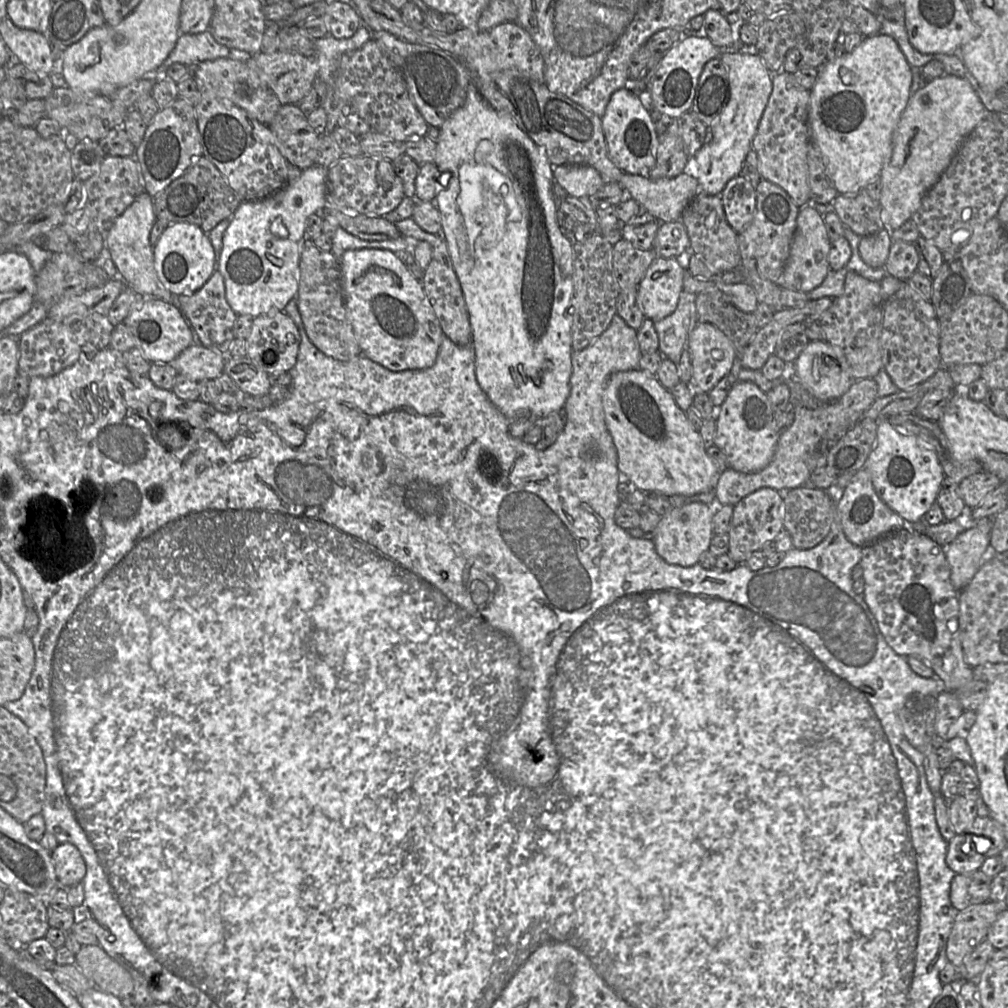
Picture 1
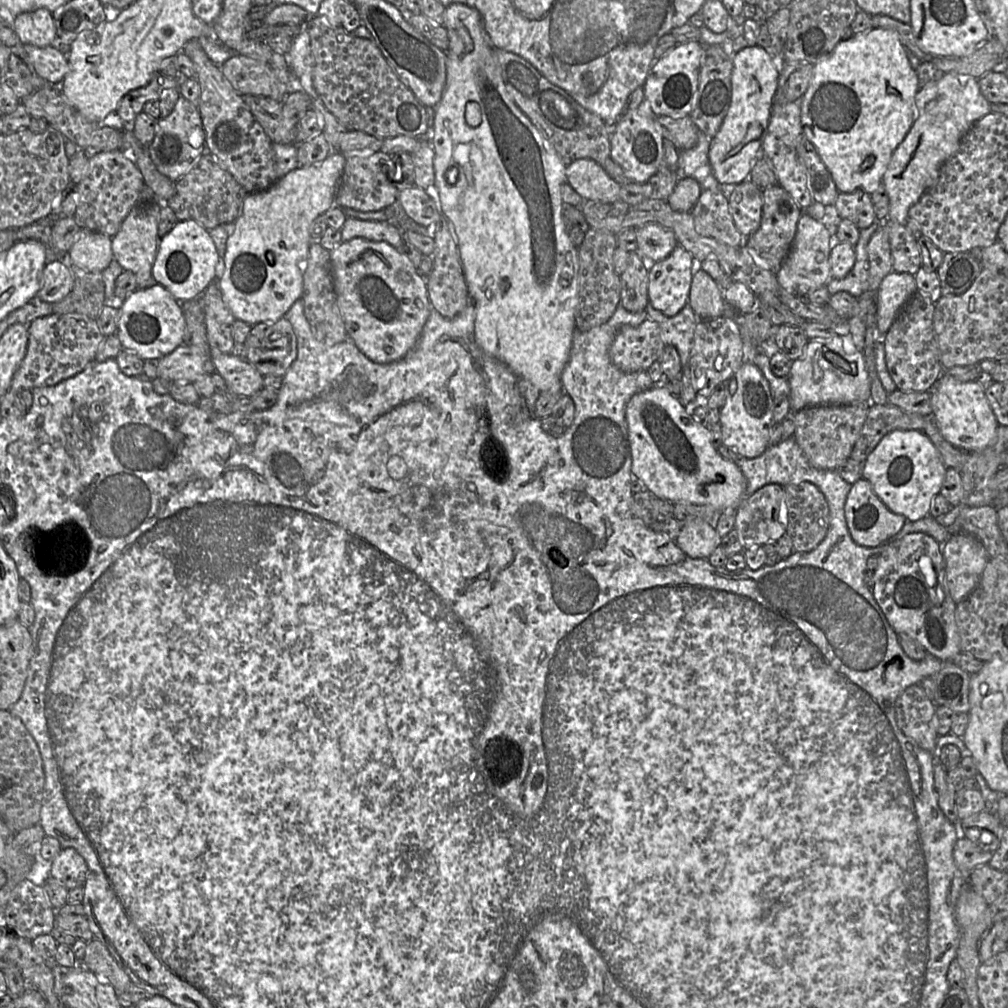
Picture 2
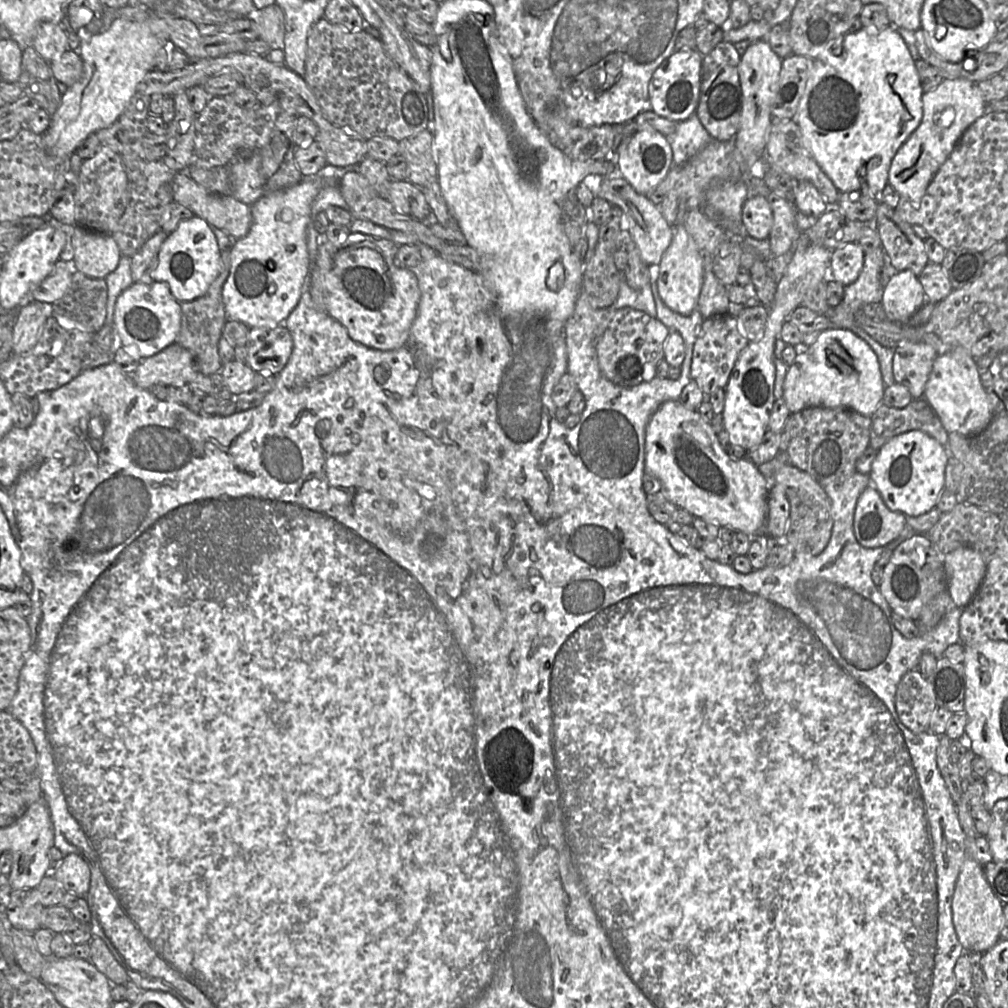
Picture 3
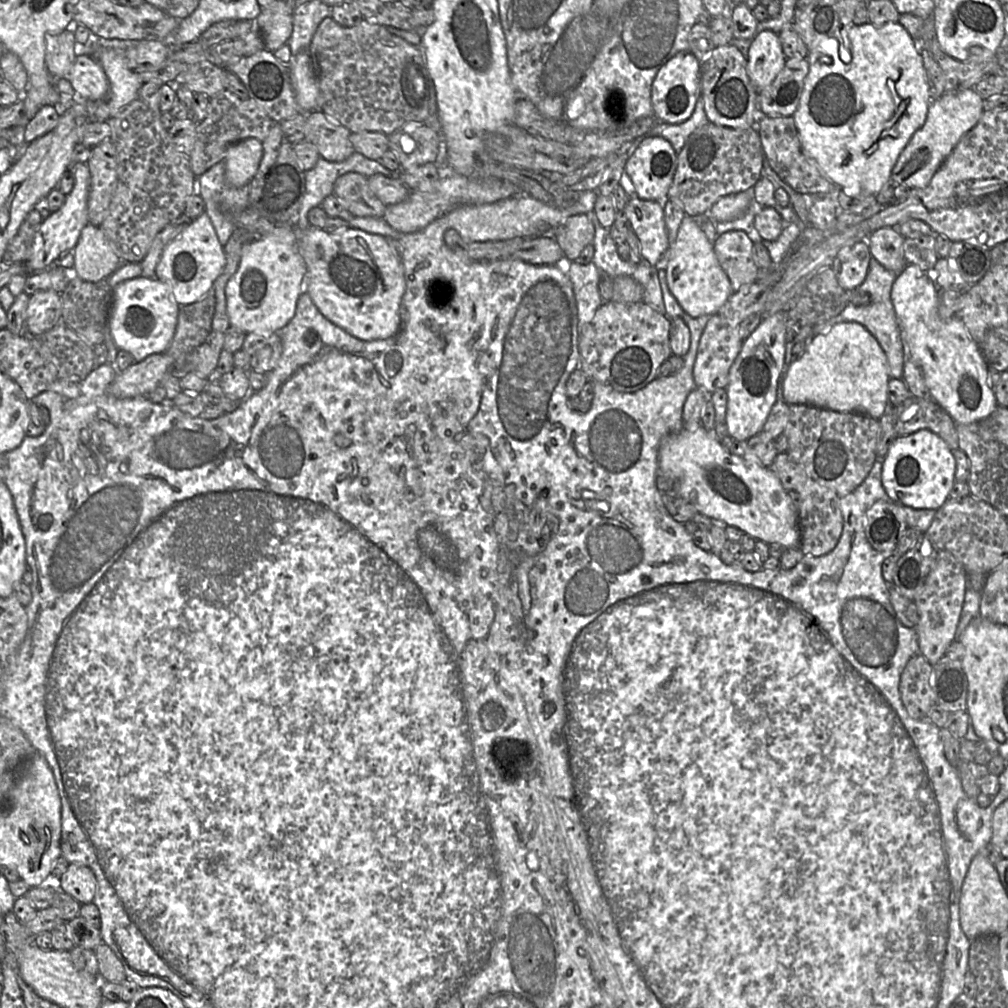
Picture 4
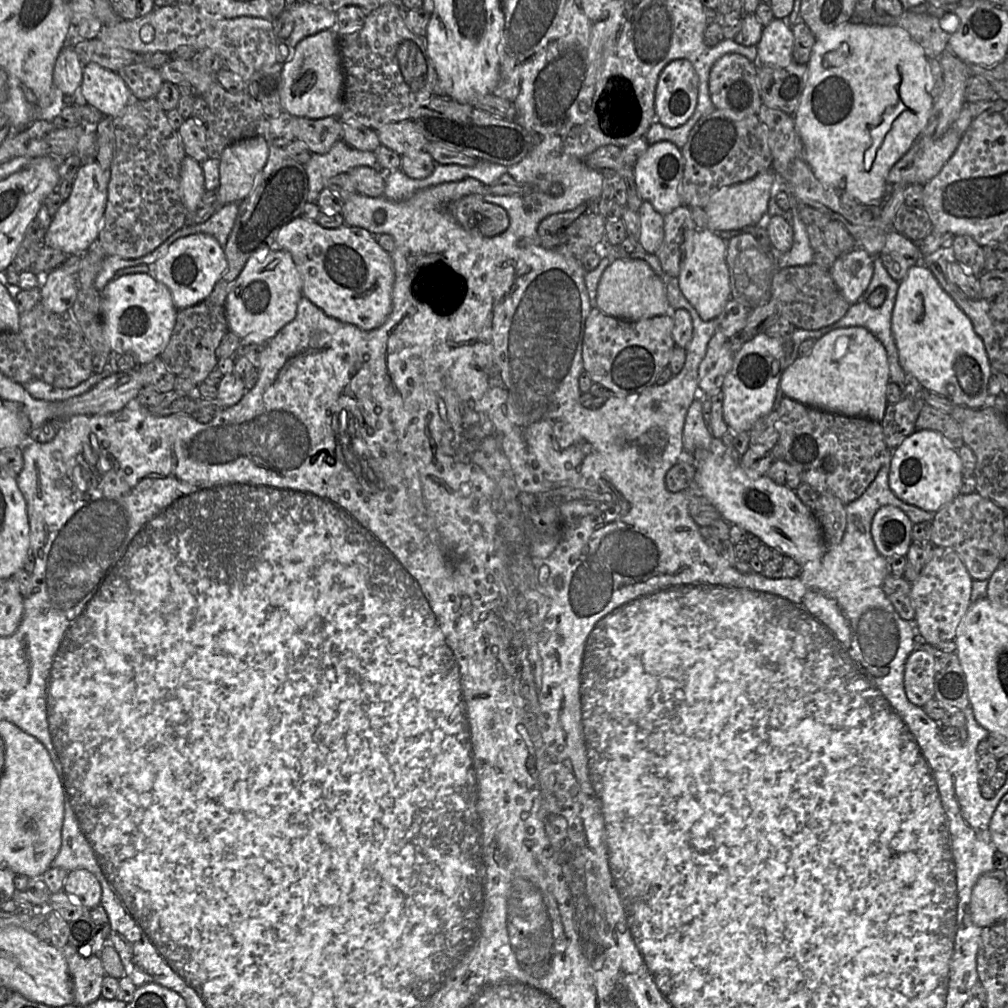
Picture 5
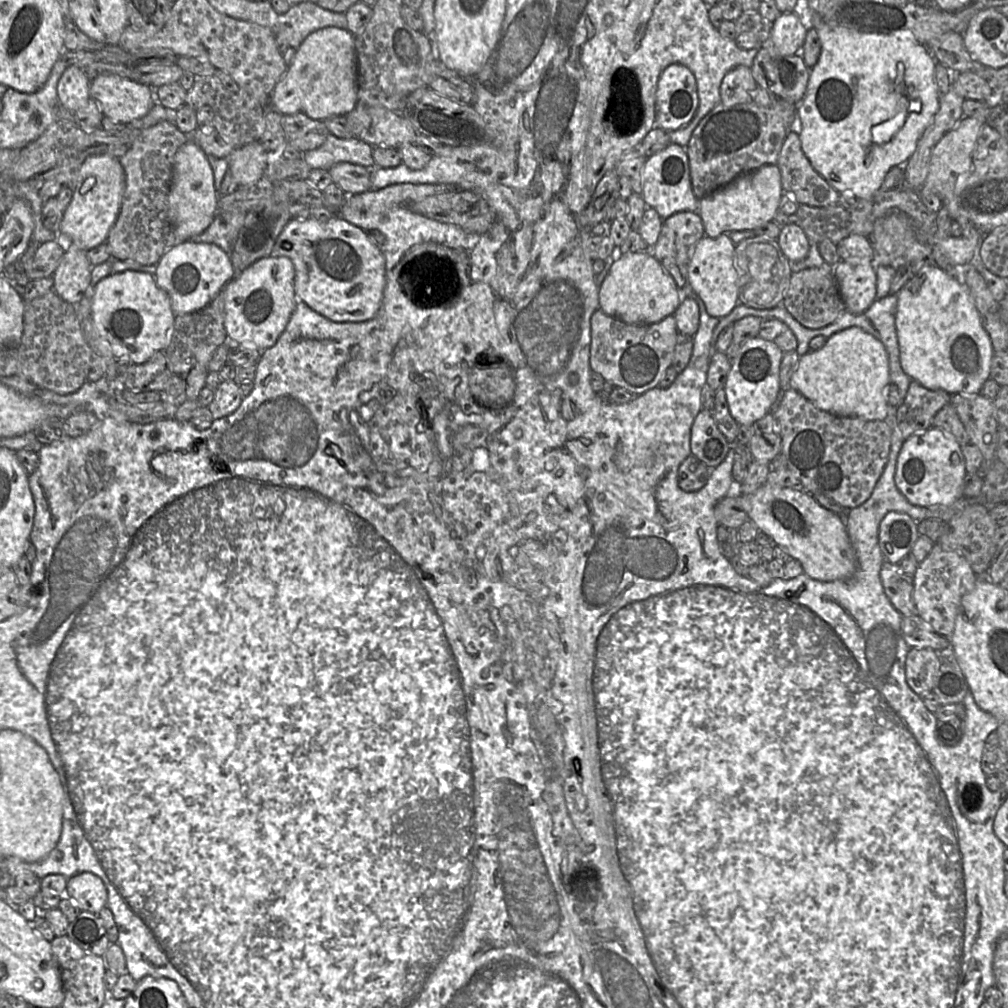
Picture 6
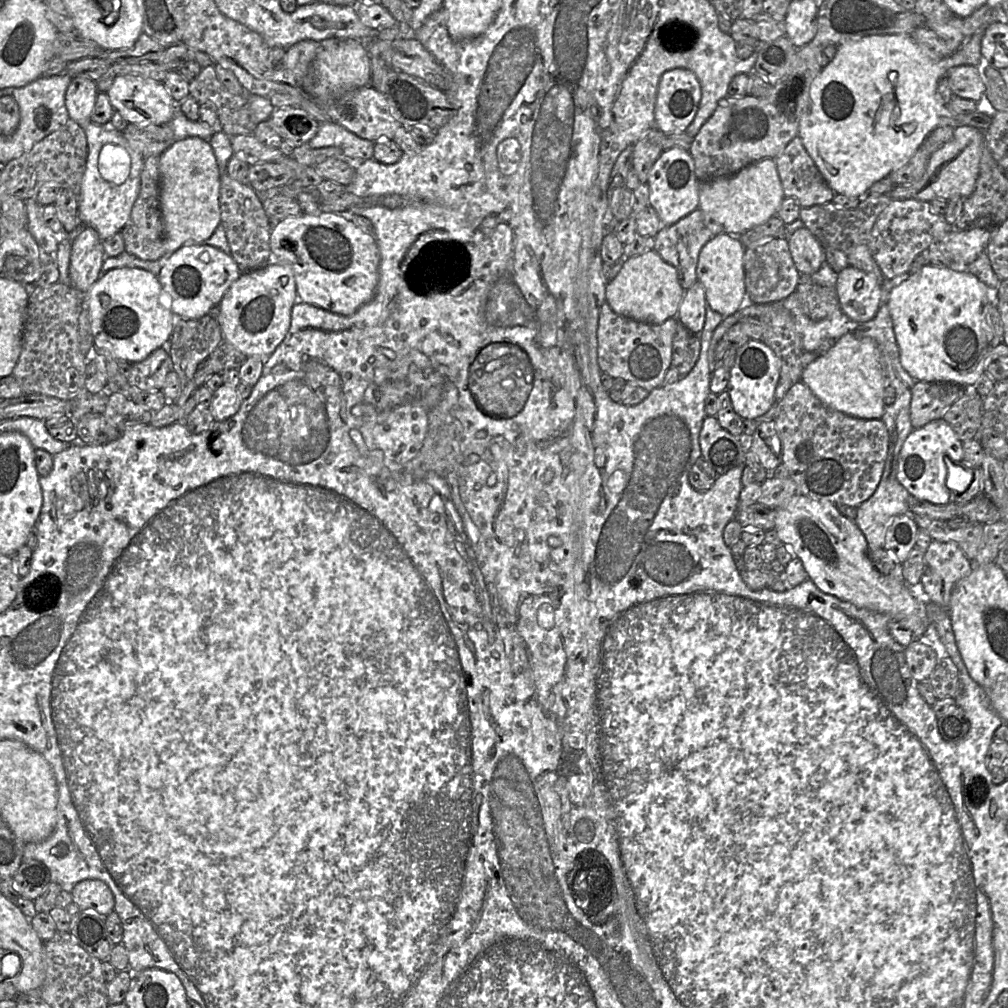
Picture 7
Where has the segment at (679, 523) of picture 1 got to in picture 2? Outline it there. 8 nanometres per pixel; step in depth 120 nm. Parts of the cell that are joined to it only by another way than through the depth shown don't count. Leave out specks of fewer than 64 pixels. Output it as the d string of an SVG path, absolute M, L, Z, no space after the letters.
M695 518L683 523L674 541L687 556L694 559L708 559L714 549L719 547L720 539L712 520Z

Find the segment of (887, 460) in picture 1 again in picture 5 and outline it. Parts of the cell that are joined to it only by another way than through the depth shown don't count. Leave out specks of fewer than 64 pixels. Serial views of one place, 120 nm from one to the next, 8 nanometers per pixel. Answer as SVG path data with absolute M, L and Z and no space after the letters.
M916 430L892 452L889 487L903 502L935 513L960 495L963 482L961 458L940 432Z

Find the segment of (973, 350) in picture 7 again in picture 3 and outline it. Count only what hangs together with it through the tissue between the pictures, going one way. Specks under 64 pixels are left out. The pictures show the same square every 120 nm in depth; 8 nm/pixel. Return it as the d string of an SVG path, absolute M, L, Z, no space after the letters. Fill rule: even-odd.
M906 269L890 277L881 304L889 320L907 322L927 301L918 276ZM957 347L936 357L925 387L924 399L936 412L948 433L956 432L966 436L977 434L995 416L993 400L981 383L975 359L964 347Z

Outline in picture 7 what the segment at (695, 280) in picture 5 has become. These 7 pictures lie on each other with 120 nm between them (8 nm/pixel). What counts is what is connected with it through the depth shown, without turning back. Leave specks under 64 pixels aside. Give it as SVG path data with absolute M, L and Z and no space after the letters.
M721 233L713 236L699 253L696 268L697 281L704 288L706 302L710 308L724 318L735 314L747 302L744 271L745 248L739 239Z

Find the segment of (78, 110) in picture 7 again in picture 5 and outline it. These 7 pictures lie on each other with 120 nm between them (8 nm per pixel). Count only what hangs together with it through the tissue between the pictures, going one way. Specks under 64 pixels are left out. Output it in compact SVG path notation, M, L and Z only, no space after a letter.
M64 46L55 60L54 86L66 96L75 96L82 83L83 67L74 46Z

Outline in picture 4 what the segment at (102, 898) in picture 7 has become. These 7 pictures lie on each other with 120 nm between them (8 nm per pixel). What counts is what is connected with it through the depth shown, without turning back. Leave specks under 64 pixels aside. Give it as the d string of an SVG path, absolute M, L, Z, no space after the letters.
M70 863L66 872L48 885L57 888L77 900L81 905L92 903L96 894L96 877L85 865Z

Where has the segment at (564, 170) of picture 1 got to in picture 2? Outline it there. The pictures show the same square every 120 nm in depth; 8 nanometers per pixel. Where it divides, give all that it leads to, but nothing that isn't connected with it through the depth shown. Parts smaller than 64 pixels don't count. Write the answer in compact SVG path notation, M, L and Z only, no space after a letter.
M581 158L567 164L566 182L584 199L612 204L619 200L621 184L612 179L593 159Z

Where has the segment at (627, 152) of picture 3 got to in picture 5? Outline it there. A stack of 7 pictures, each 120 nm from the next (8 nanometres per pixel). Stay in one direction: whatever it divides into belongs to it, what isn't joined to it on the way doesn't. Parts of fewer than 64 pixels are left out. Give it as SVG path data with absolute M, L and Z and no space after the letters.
M669 141L651 144L633 166L638 193L662 215L682 206L679 186L683 178L684 158L681 149Z

